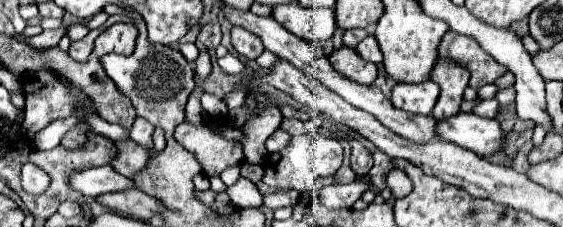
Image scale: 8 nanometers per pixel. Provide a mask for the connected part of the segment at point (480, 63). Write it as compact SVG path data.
M449 31L447 37L441 39L439 57L467 67L467 71L471 73L469 85L473 89L479 89L485 83L493 83L505 73L505 67L501 63L495 63L495 59L491 59L491 55L485 53L479 43L475 43L475 39L453 31Z

